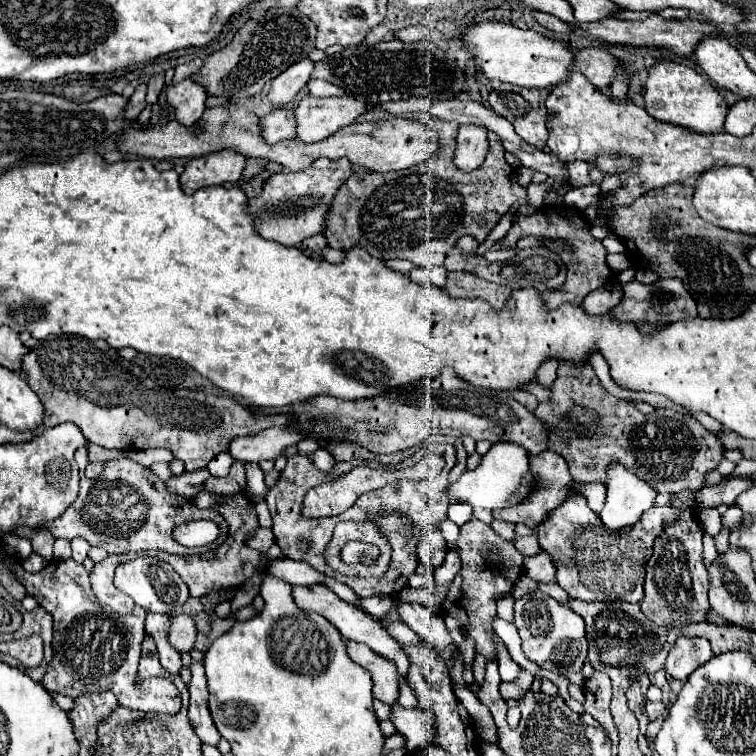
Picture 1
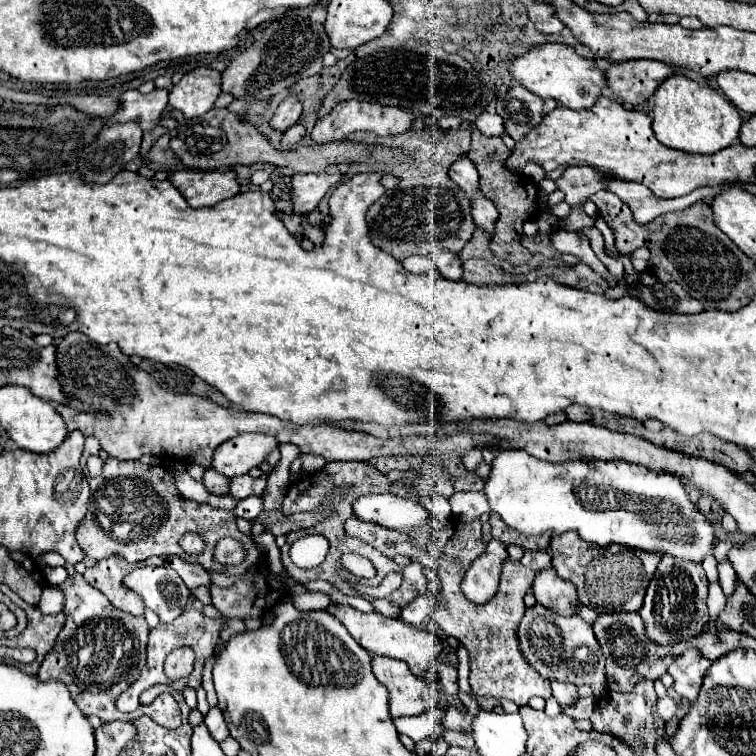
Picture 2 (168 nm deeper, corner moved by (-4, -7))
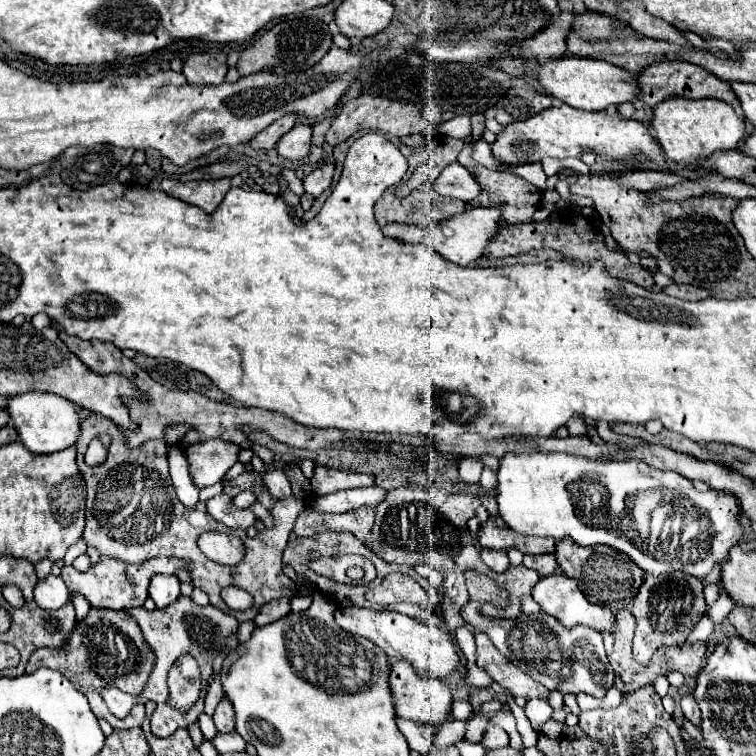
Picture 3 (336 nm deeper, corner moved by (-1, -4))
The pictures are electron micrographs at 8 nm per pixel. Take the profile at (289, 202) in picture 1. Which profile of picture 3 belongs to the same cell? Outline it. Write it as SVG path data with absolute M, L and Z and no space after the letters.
M323 163L323 165L315 167L309 175L303 177L305 193L309 193L309 195L313 195L313 197L319 197L319 195L331 185L333 171L335 171L335 167L333 167L331 163Z

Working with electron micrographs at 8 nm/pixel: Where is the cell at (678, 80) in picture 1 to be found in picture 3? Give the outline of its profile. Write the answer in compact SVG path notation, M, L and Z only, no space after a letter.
M669 97L653 107L653 131L663 147L665 155L681 167L695 163L697 159L709 157L713 151L737 149L745 137L745 123L735 109L721 99L685 99Z

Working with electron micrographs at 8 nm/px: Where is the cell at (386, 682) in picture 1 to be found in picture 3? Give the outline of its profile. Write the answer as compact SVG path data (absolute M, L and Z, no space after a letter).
M395 661L389 669L389 689L393 691L393 705L397 717L411 719L415 723L443 723L449 717L451 689L439 679L425 679L413 671L407 661Z

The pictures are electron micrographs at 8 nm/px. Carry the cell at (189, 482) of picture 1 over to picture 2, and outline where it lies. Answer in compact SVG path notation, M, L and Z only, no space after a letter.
M206 470L204 486L208 488L208 492L214 492L214 494L228 494L230 492L230 480L224 478L222 474L218 474L216 470Z

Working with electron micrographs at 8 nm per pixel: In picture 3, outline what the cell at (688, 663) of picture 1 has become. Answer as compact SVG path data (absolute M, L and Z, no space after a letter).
M685 695L685 697L681 697L681 709L683 709L683 713L685 713L685 717L691 721L691 723L699 723L699 717L701 717L701 711L699 711L699 707L697 707L697 703L695 703L695 699L691 697L691 695Z

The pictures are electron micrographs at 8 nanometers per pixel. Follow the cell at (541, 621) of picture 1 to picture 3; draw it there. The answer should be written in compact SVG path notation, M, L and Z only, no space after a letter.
M467 605L463 609L463 619L477 631L483 631L499 651L511 659L521 671L531 675L535 681L543 683L547 689L557 689L561 693L587 693L597 699L605 697L605 691L613 687L613 667L605 655L603 637L599 631L577 625L567 629L557 619L547 613L519 615L515 619L491 619L485 617L479 609Z

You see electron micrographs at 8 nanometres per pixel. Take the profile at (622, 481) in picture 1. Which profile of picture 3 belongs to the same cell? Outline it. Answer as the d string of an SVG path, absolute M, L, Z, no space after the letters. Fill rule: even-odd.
M507 453L505 457L501 457L499 461L499 469L497 469L497 503L499 503L499 517L515 531L521 535L541 535L541 537L555 537L555 539L563 539L565 535L575 539L575 543L583 545L583 547L591 547L591 545L609 545L617 551L627 553L643 571L649 571L653 575L661 575L665 571L683 571L695 577L707 577L713 569L713 565L721 559L727 557L729 549L741 539L743 529L739 525L739 509L737 509L737 499L729 493L719 493L719 491L697 491L693 487L693 483L689 479L685 479L683 475L675 473L675 471L659 471L649 467L643 461L637 459L625 459L625 461L591 461L585 457L577 457L577 455L569 455L569 453ZM671 519L671 533L663 533L663 525L665 521Z

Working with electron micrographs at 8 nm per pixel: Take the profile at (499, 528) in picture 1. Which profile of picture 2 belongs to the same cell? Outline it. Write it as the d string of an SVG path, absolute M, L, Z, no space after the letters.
M490 540L486 544L484 554L478 556L478 560L470 566L462 582L462 592L468 596L468 600L484 604L496 594L500 584L501 566L506 556L508 552L502 542Z

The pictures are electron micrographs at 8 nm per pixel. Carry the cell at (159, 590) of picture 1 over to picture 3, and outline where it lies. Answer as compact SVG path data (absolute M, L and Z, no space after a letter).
M153 575L149 585L149 597L157 609L169 607L179 597L179 579L175 575Z

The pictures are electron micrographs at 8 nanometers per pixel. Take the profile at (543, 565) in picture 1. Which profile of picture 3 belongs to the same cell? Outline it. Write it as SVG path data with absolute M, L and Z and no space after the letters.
M555 573L555 575L549 575L549 577L541 577L537 581L537 585L533 587L533 599L541 605L541 609L549 615L553 615L555 619L559 619L565 627L573 627L577 623L581 625L589 625L597 631L601 629L607 629L611 631L613 629L613 613L607 609L607 607L601 607L601 605L593 605L587 601L587 597L579 591L577 587L577 579L569 579L561 573Z

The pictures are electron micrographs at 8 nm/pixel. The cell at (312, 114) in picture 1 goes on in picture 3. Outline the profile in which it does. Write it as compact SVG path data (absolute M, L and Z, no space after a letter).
M357 95L353 99L347 99L341 105L339 115L333 119L333 125L325 133L325 143L335 147L337 143L349 139L357 131L379 131L379 133L385 133L385 135L405 137L405 135L421 133L427 127L429 127L429 123L423 119L421 111L411 103L399 103L399 101L375 97L375 95Z

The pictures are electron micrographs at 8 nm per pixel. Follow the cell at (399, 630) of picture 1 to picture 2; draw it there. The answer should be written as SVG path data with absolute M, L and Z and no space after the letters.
M441 662L436 665L440 684L444 688L444 692L448 692L450 696L458 696L458 674L454 666L448 666L446 662Z

